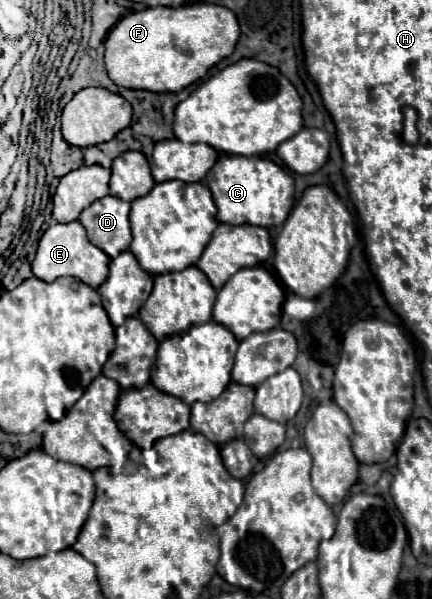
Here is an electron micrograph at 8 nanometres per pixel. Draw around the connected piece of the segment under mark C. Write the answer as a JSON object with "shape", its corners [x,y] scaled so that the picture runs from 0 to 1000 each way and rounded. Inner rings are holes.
{"shape":[[[521,259],[479,289],[475,306],[493,322],[507,372],[646,379],[678,346],[678,295],[623,265]]]}

